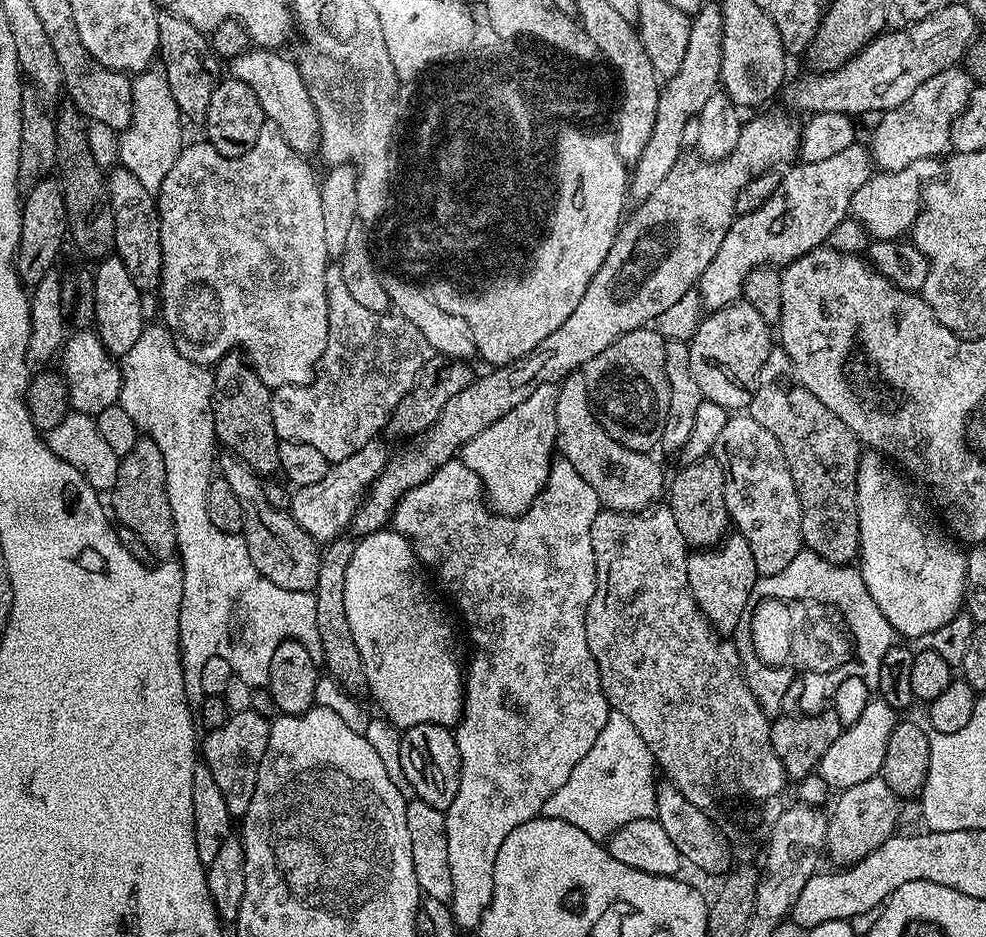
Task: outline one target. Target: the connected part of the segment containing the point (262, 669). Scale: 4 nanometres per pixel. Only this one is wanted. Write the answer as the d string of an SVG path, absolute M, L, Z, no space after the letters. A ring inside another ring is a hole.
M149 323L142 330L142 334L138 334L138 342L134 342L134 346L130 346L130 350L119 361L120 365L120 399L119 404L122 410L126 410L126 414L130 414L130 418L134 418L137 428L147 439L154 441L158 446L158 450L162 452L162 462L166 462L166 494L170 498L170 514L174 514L174 530L176 531L176 550L182 570L184 571L184 581L182 582L182 598L178 602L178 615L180 617L180 661L182 662L182 682L186 690L186 698L188 704L193 710L199 709L201 700L205 694L202 690L202 665L206 662L206 658L222 658L225 662L230 662L230 670L233 676L242 678L242 682L246 682L246 686L250 686L254 690L267 689L268 679L270 678L270 662L274 659L274 650L278 650L280 645L274 640L274 618L268 618L268 608L266 606L254 606L252 596L258 594L254 592L258 582L270 582L270 578L266 578L258 570L258 566L254 566L254 562L250 562L250 550L246 546L243 535L227 532L226 530L218 530L218 526L214 526L214 522L210 522L210 513L206 510L206 490L210 490L210 482L214 479L214 465L218 460L218 441L216 431L214 430L214 418L212 417L212 378L213 373L209 371L203 364L195 364L190 362L190 358L182 358L182 354L178 354L178 346L174 346L172 341L172 333L164 327L163 323Z

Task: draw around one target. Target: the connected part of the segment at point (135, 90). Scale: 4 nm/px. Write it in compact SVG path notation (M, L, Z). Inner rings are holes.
M149 70L139 73L132 80L132 123L119 133L120 154L119 163L146 190L153 194L159 192L162 178L174 164L182 147L180 140L180 124L182 117L174 102L174 94L170 94L170 86L166 82L163 71Z

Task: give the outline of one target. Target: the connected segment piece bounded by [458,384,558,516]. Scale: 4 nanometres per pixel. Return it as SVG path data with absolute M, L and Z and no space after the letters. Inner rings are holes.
M556 384L538 386L526 402L522 402L510 414L498 418L494 426L486 426L478 438L470 438L459 449L459 459L474 474L478 474L485 497L493 509L502 516L521 516L544 488L552 469L556 446L556 419L554 406L558 402Z

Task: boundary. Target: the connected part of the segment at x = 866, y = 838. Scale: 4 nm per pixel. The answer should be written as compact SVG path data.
M883 775L866 778L866 782L843 789L837 796L840 797L828 816L826 856L836 863L833 865L851 866L865 860L870 853L878 851L887 840L892 839L897 831L896 819L900 816L901 801L894 790L890 790Z

